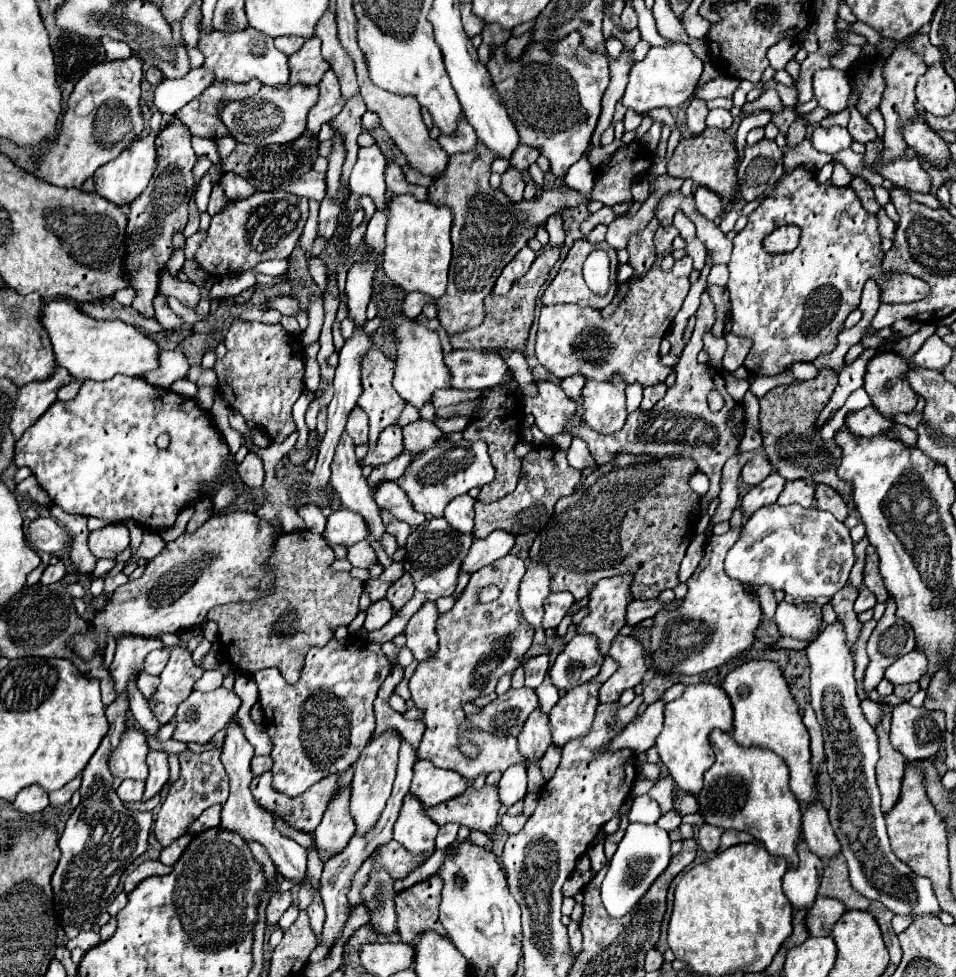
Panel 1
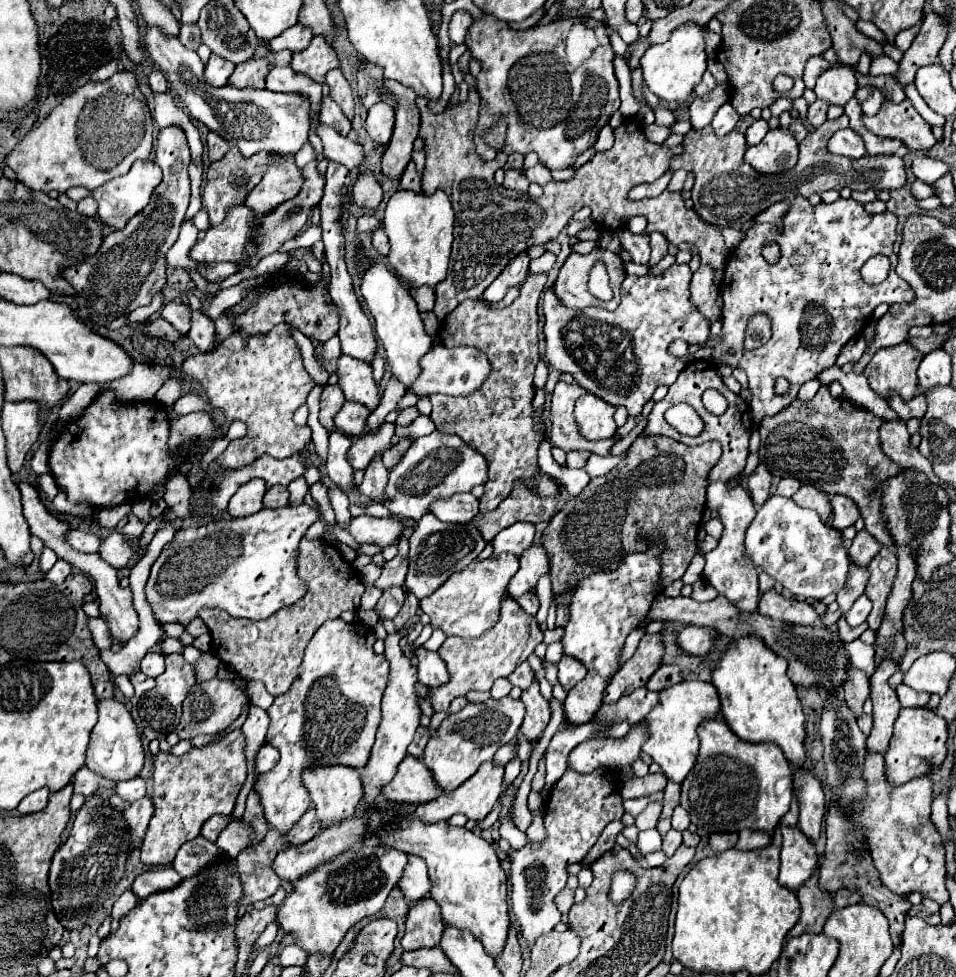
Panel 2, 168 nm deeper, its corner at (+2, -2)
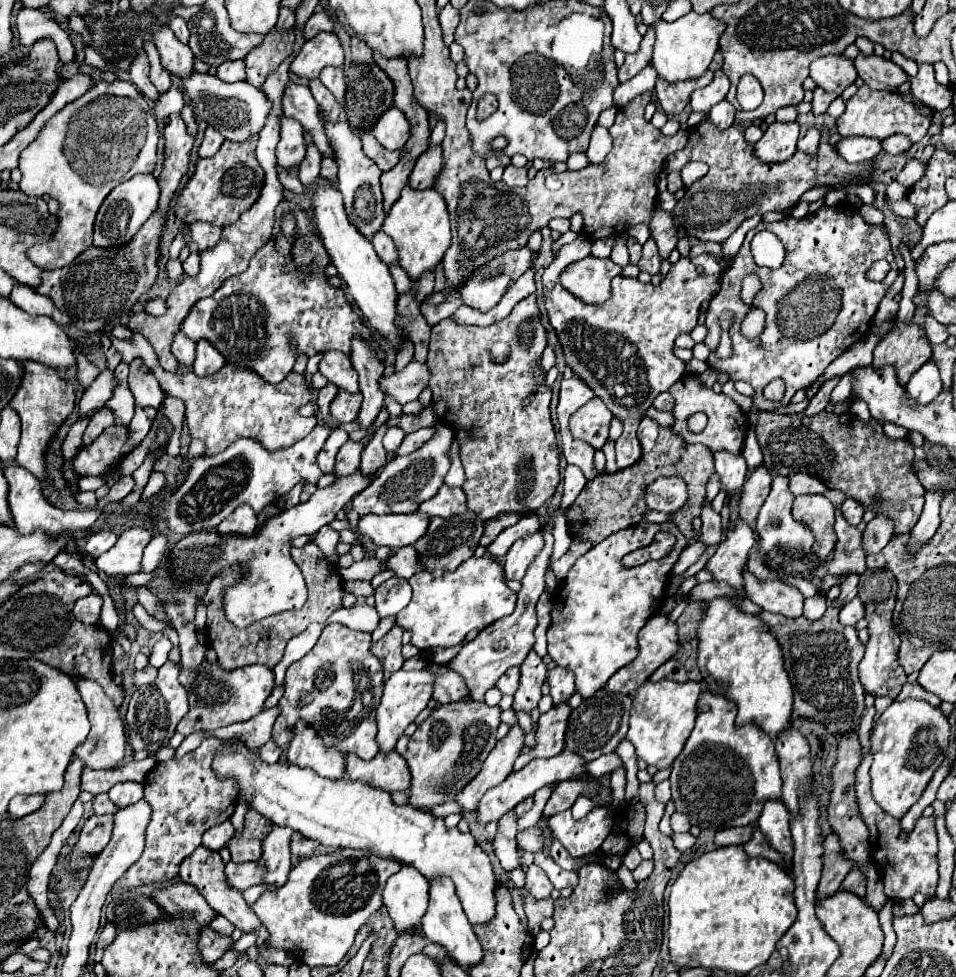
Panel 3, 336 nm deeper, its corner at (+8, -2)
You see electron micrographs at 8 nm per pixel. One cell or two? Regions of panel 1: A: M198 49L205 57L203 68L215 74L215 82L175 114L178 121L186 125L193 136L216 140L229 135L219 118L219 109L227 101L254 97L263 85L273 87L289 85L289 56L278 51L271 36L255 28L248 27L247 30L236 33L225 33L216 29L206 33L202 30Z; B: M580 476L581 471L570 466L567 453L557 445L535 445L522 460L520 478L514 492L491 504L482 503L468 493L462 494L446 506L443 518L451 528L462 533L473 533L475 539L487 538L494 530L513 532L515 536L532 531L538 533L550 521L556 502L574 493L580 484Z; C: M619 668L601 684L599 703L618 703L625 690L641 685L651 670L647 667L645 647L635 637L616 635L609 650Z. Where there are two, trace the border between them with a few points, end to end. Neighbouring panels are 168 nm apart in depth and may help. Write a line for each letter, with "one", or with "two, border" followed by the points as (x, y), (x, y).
A: two, border (215, 81), (232, 80), (234, 82), (244, 82), (257, 78), (263, 84)
B: two, border (477, 500), (474, 505), (473, 532)
C: one

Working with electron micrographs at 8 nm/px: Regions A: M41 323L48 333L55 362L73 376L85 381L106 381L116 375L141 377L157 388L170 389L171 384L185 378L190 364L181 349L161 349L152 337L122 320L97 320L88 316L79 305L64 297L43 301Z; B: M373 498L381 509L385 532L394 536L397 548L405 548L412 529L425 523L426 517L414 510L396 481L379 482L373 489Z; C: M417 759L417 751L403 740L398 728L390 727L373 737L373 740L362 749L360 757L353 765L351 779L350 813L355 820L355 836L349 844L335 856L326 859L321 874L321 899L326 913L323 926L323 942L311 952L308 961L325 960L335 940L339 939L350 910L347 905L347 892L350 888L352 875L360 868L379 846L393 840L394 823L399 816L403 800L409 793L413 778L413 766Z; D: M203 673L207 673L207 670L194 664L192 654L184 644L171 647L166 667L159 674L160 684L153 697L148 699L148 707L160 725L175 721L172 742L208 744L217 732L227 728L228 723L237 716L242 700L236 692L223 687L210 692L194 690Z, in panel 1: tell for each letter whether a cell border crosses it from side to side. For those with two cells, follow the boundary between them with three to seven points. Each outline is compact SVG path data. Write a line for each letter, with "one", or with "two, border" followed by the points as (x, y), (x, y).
A: two, border (160, 350), (157, 354), (157, 365), (140, 376)
B: two, border (381, 511), (389, 511), (412, 528)
C: two, border (402, 739), (398, 750), (394, 781), (381, 814), (371, 830), (363, 835), (355, 835)
D: two, border (194, 690), (177, 706), (174, 712), (174, 719)

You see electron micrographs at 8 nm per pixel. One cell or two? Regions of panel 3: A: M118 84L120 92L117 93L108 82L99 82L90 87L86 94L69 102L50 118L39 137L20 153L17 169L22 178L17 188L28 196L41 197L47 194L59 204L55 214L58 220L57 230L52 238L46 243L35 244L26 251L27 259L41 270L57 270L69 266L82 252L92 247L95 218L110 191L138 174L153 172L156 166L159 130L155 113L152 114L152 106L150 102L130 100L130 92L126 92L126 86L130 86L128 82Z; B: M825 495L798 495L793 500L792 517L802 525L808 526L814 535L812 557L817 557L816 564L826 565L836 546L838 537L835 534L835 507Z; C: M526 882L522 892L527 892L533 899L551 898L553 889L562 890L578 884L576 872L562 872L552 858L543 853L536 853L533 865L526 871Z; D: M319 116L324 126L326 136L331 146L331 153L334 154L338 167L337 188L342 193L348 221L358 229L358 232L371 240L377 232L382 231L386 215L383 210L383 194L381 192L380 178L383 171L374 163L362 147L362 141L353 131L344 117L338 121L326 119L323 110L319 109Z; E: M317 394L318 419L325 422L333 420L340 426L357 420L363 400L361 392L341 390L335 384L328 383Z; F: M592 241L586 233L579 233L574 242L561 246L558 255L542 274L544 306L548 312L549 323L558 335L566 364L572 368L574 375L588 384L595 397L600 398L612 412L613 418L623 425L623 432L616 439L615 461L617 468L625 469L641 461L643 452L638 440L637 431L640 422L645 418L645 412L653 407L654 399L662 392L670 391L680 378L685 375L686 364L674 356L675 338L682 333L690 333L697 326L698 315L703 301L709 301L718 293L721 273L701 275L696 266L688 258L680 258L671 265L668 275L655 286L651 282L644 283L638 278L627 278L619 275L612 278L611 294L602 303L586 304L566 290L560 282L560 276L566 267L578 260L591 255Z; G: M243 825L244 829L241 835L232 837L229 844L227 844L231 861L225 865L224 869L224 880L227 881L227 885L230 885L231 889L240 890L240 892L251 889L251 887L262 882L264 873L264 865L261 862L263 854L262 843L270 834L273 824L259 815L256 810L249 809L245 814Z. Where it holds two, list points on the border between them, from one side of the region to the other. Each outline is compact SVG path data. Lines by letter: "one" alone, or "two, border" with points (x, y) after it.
A: one
B: one
C: two, border (533, 865), (536, 864), (541, 869), (554, 888)
D: one
E: two, border (339, 389), (329, 404), (329, 413), (332, 419)
F: one
G: two, border (231, 861), (237, 863), (246, 861), (260, 862)

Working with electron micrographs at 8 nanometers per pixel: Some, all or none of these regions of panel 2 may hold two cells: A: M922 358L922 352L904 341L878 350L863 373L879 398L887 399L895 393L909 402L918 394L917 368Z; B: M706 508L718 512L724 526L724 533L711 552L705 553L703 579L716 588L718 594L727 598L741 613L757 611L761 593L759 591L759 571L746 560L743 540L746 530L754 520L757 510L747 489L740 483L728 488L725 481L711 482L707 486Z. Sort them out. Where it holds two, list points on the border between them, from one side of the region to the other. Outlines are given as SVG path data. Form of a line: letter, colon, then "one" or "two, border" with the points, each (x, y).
A: one
B: one

